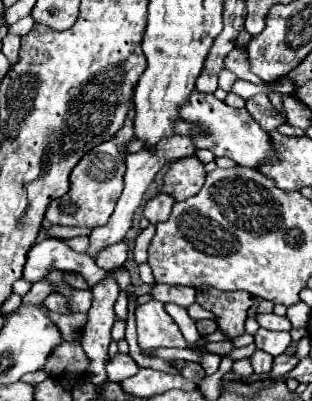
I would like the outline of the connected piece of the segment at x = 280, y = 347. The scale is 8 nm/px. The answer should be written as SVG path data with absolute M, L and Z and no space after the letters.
M260 328L254 334L254 344L256 348L268 352L270 356L280 356L290 344L290 332L272 332L272 330Z

